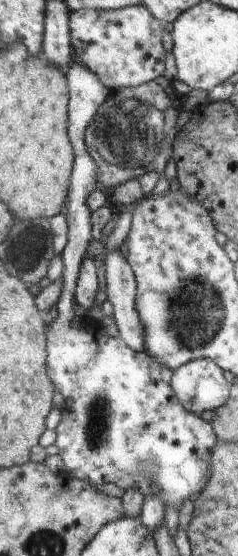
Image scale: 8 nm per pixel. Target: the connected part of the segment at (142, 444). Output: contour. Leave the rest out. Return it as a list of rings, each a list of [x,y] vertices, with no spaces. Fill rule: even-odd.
[[[72,60],[68,64],[68,90],[72,90],[72,126],[68,126],[68,130],[72,130],[72,146],[76,146],[76,170],[72,170],[71,176],[71,194],[68,197],[68,202],[66,205],[66,222],[68,227],[68,240],[66,246],[62,252],[61,259],[63,262],[63,273],[61,276],[61,287],[60,296],[58,302],[56,303],[56,318],[52,320],[50,329],[48,329],[47,334],[47,349],[48,349],[48,374],[52,374],[52,382],[56,382],[56,390],[62,394],[64,397],[64,408],[61,409],[61,420],[57,427],[55,428],[55,445],[58,448],[58,454],[60,458],[64,460],[64,466],[68,474],[79,478],[80,480],[88,481],[94,486],[101,485],[103,483],[112,482],[116,484],[118,488],[122,490],[128,490],[129,488],[138,488],[144,496],[144,500],[148,497],[162,497],[165,500],[165,506],[172,505],[175,509],[175,506],[179,506],[179,510],[183,502],[188,500],[190,496],[194,494],[200,494],[204,488],[207,486],[208,474],[210,470],[210,462],[212,454],[215,450],[215,446],[220,441],[218,436],[215,434],[215,429],[210,422],[204,421],[200,415],[193,413],[192,411],[186,410],[182,404],[180,404],[179,399],[176,398],[174,388],[171,386],[171,378],[174,376],[173,372],[165,366],[162,366],[159,362],[156,362],[151,358],[149,354],[146,354],[144,351],[136,351],[136,362],[134,362],[134,351],[121,340],[119,337],[109,337],[108,334],[101,328],[92,328],[92,332],[88,328],[82,326],[80,318],[76,316],[74,312],[74,288],[78,288],[78,278],[79,270],[82,268],[83,260],[86,258],[86,248],[88,244],[94,238],[94,235],[91,233],[93,226],[91,225],[91,210],[87,205],[88,195],[96,188],[100,188],[97,182],[97,166],[94,162],[94,159],[90,156],[90,153],[87,151],[87,146],[85,145],[85,130],[88,126],[88,123],[94,118],[94,115],[98,112],[99,106],[105,106],[106,100],[110,98],[109,94],[111,89],[107,89],[100,79],[86,67],[83,67],[76,60]]]

